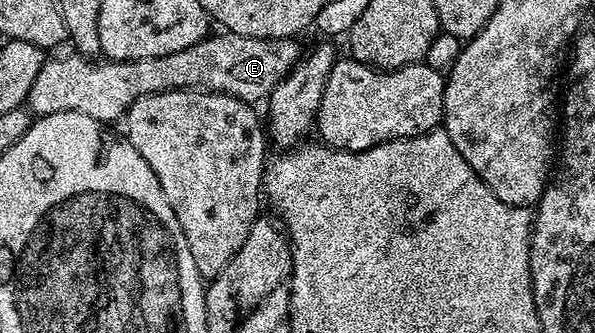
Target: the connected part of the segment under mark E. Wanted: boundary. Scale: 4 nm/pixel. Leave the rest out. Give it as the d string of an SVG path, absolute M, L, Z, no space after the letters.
M218 31L192 47L184 47L184 51L172 51L172 55L160 55L152 59L111 61L87 59L77 55L58 57L55 61L46 59L40 67L40 75L36 75L36 83L32 83L32 91L28 91L26 105L31 114L38 117L47 117L53 113L83 113L103 123L114 123L110 121L121 122L125 118L126 110L132 107L132 103L136 103L136 99L173 89L201 89L211 93L227 93L241 101L262 103L303 59L304 49L302 51L298 43L292 37L249 37Z

